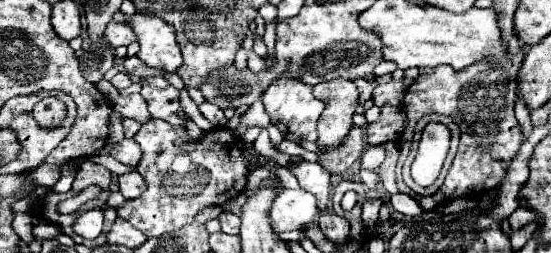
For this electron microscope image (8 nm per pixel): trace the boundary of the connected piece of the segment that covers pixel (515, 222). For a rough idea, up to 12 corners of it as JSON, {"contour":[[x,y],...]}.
{"contour":[[519,206],[507,222],[519,230],[535,220],[529,208]]}

